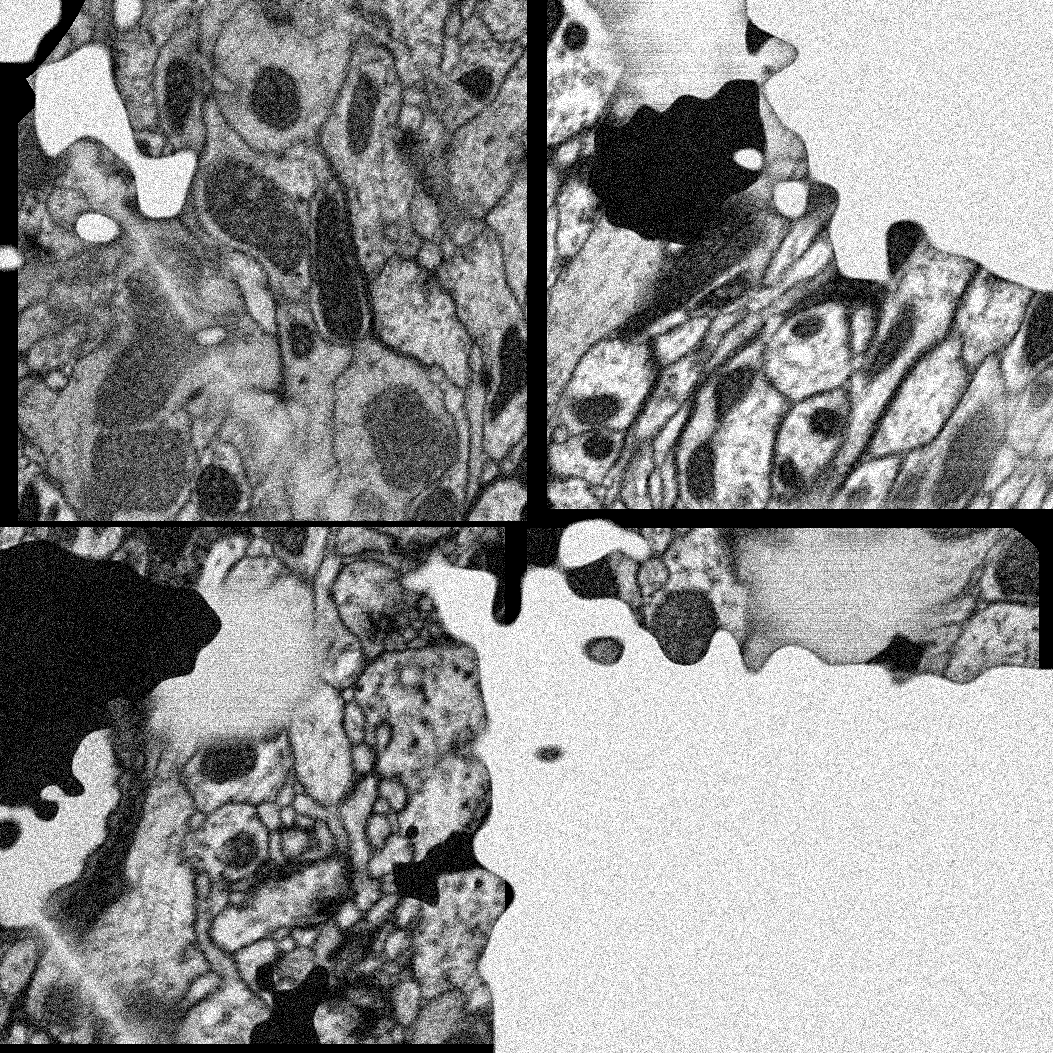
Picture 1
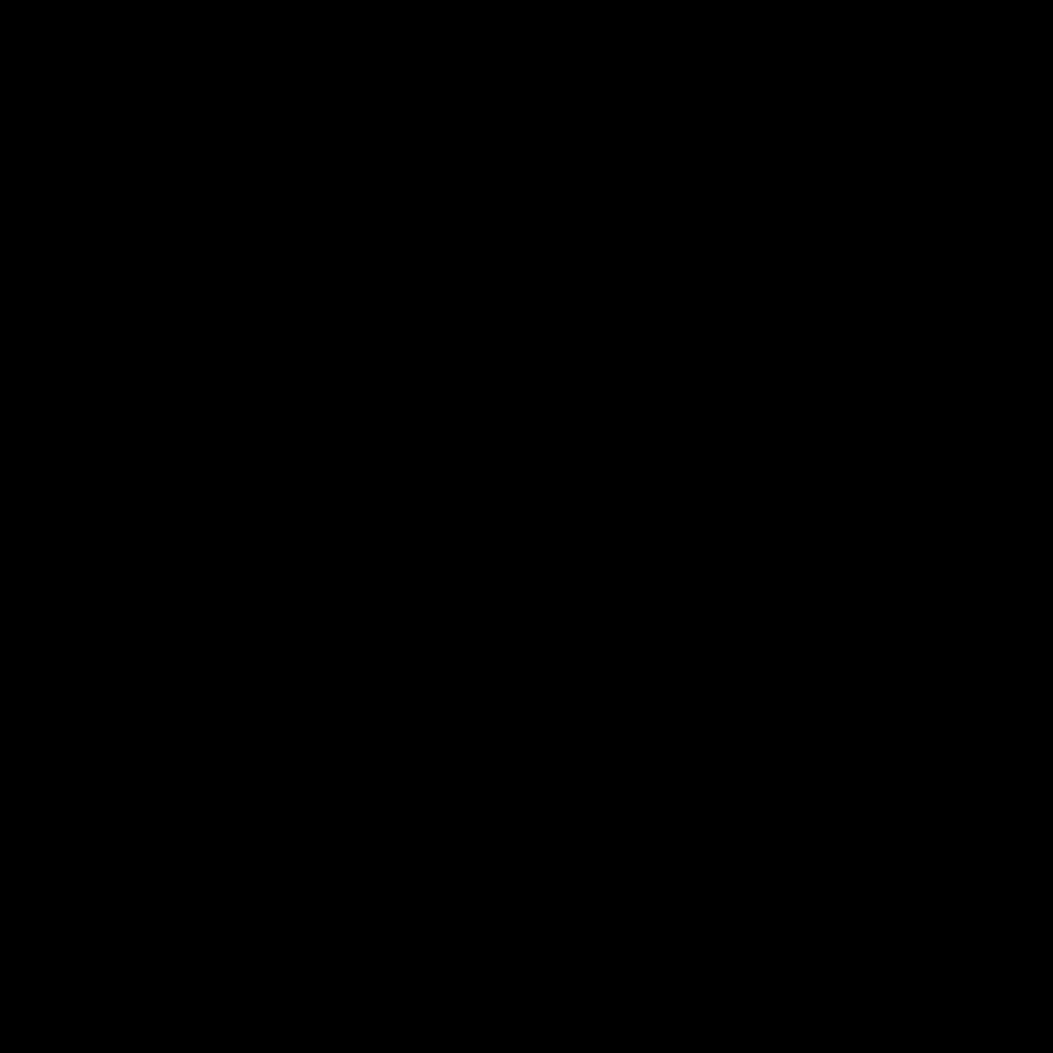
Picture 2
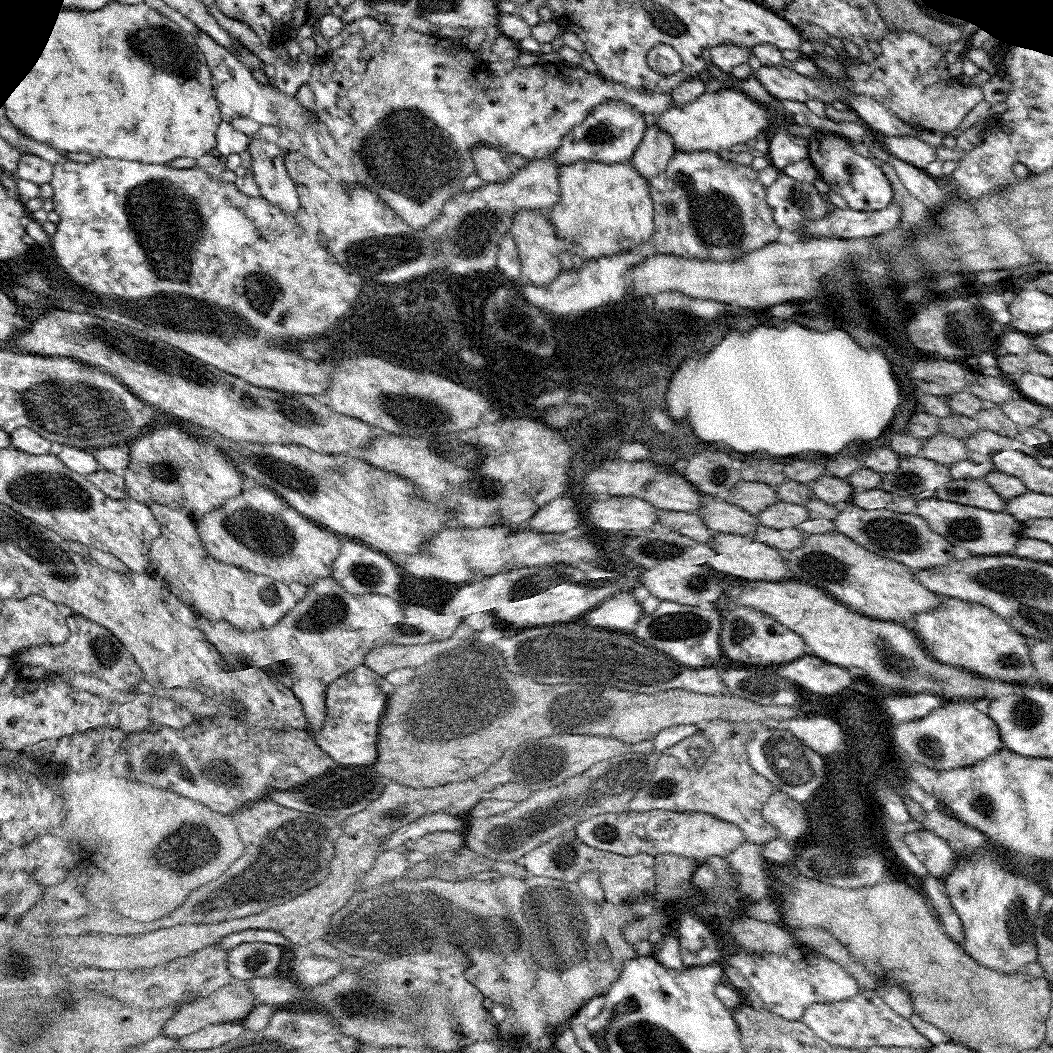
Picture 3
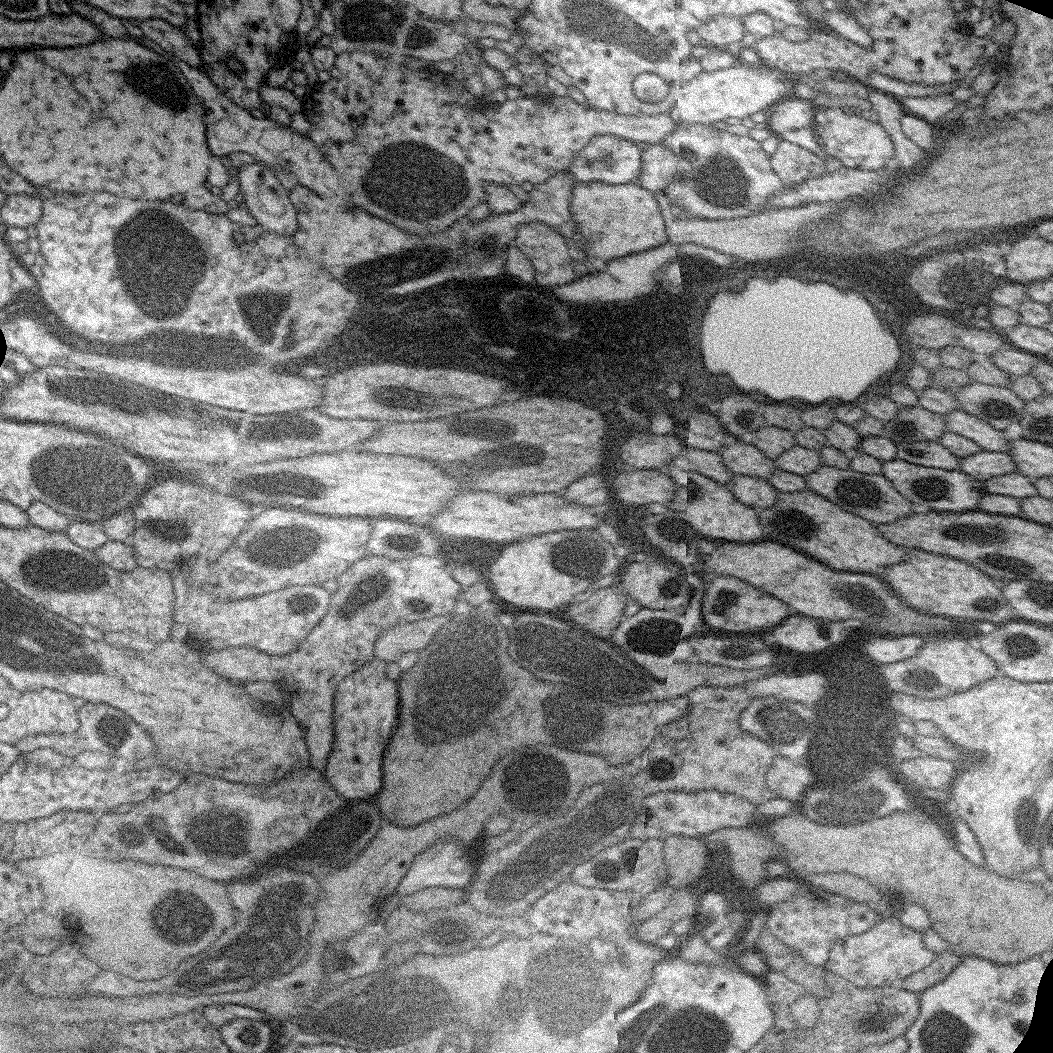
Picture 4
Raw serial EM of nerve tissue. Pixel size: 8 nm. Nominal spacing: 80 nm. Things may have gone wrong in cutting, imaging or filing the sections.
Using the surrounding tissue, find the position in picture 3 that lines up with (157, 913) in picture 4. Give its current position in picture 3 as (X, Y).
(169, 844)

